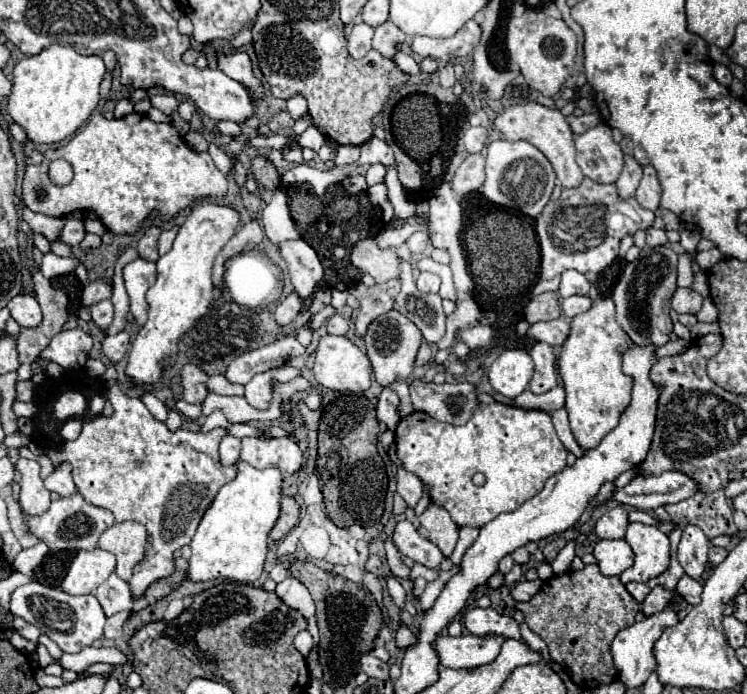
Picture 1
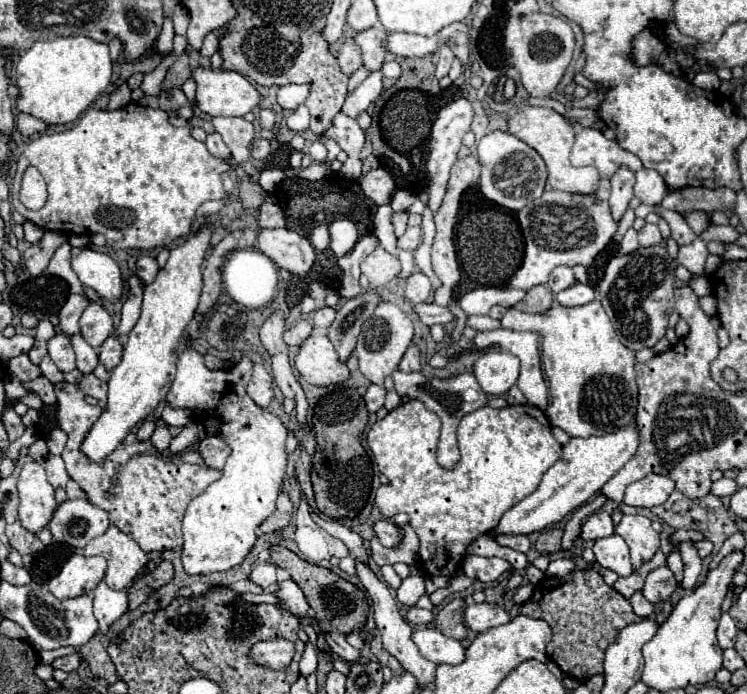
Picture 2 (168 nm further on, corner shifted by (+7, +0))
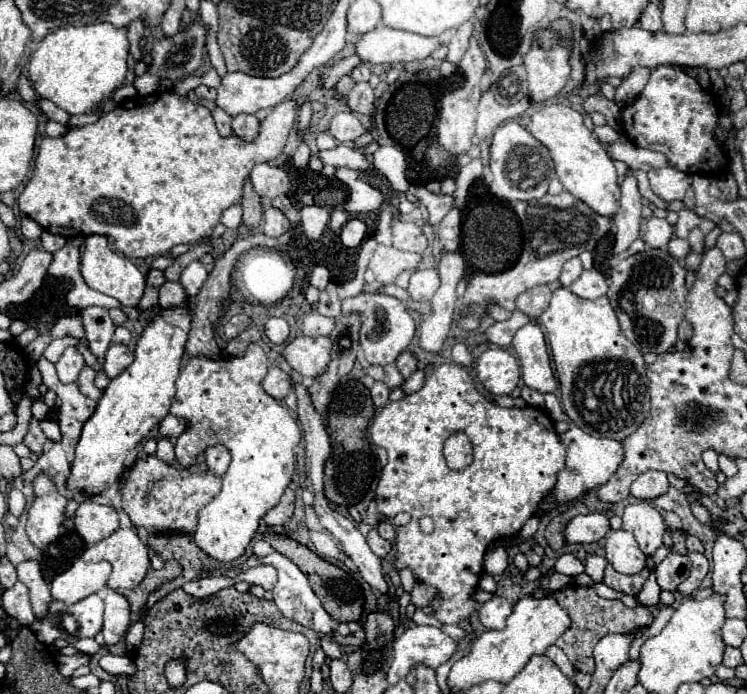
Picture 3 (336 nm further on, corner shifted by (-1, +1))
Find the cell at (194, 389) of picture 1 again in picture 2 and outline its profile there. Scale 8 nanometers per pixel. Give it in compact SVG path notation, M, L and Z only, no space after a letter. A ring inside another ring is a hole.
M194 348L184 350L176 360L178 372L170 394L166 396L166 404L172 408L188 408L196 414L202 414L202 408L208 408L206 414L214 414L222 420L218 436L232 448L222 478L212 482L204 496L194 498L186 508L182 520L182 564L188 574L210 574L240 564L256 542L256 528L276 508L276 496L286 474L288 454L284 442L288 430L276 414L260 408L246 394L252 366L252 360L242 356L232 368L208 370L202 354Z

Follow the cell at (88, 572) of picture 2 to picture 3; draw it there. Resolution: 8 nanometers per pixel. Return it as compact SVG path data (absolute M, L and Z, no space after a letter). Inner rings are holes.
M76 559L68 571L60 573L52 581L52 599L64 601L68 605L82 601L106 585L110 571L112 565L108 565L108 561L86 563L84 559Z

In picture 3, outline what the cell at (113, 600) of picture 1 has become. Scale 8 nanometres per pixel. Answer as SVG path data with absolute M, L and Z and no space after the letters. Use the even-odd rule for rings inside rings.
M110 587L106 591L104 603L106 603L106 611L104 611L102 635L106 645L114 645L124 637L124 633L130 627L130 605L122 593L116 593Z

